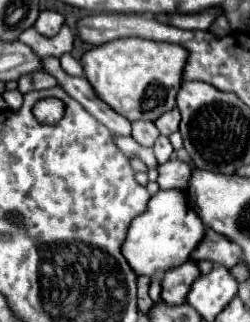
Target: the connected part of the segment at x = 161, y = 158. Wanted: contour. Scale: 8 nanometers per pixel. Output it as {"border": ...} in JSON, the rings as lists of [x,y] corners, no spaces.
{"border":[[[158,136],[152,150],[154,150],[154,156],[156,156],[158,164],[164,164],[166,160],[170,160],[170,154],[172,154],[174,148],[172,148],[172,144],[170,144],[170,140],[166,136]]]}

